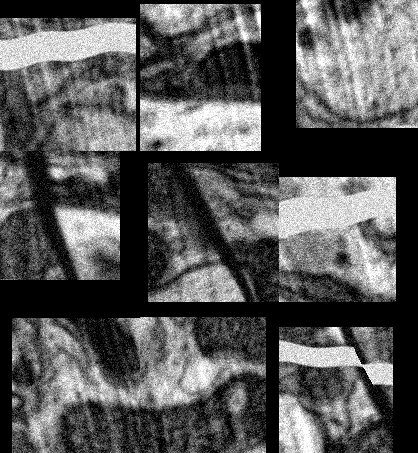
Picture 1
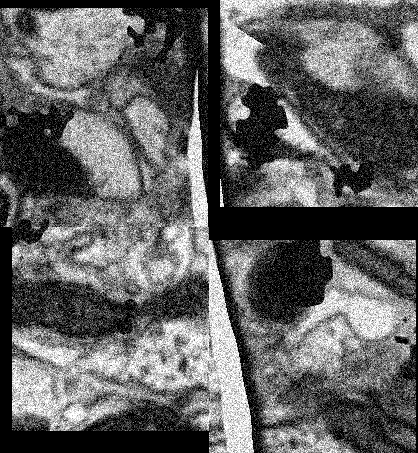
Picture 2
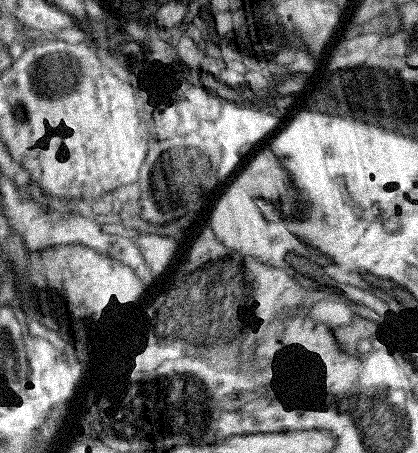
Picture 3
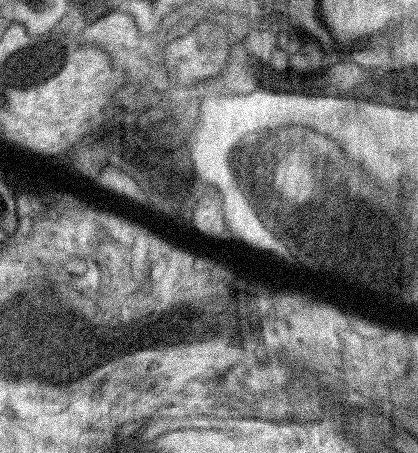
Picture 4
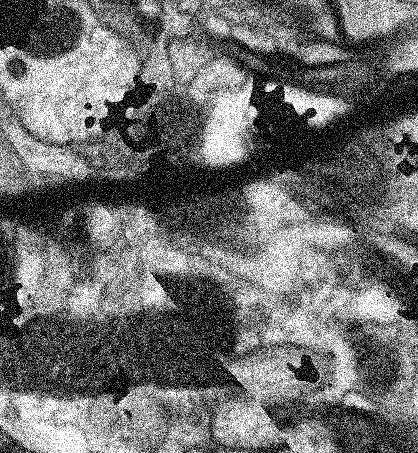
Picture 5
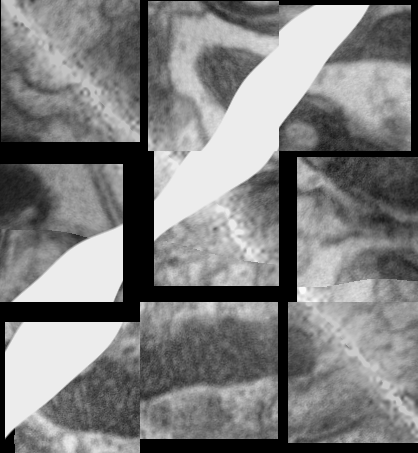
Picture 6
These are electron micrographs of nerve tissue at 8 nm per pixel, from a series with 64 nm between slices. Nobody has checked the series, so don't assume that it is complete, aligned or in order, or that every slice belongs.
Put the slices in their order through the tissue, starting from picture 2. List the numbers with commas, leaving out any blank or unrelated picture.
2, 4, 6, 5, 3, 1

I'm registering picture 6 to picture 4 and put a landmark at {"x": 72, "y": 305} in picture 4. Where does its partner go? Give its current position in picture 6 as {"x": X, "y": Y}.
{"x": 127, "y": 376}

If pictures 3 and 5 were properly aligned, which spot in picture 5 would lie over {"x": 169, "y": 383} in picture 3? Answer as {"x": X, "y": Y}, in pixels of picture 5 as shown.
{"x": 188, "y": 281}

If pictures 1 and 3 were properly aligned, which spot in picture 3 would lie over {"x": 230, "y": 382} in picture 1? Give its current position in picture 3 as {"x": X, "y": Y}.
{"x": 172, "y": 372}

